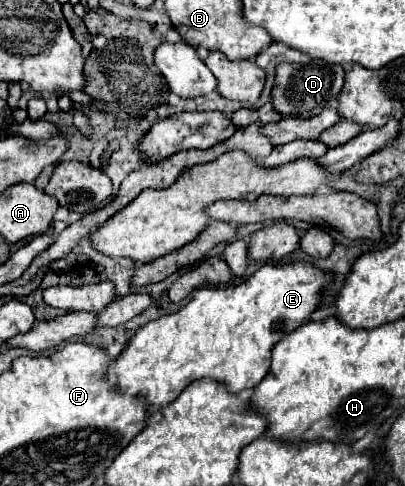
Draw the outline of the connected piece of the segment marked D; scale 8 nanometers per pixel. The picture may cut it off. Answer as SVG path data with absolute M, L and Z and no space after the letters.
M317 58L309 64L277 64L271 100L275 112L279 112L283 118L311 118L321 114L323 110L335 108L341 88L343 68L337 64L325 64Z

